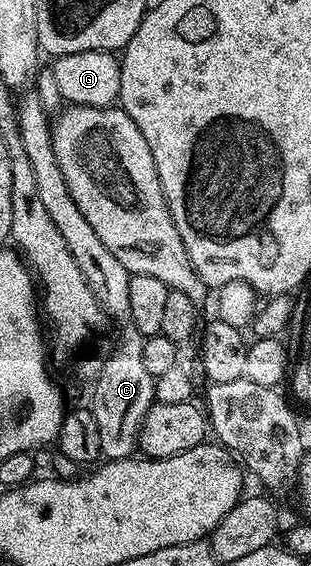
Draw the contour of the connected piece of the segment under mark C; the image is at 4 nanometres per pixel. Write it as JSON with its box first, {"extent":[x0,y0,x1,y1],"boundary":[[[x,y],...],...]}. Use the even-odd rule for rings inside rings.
{"extent":[18,95,156,461],"boundary":[[[30,95],[18,102],[19,130],[21,143],[25,143],[25,155],[29,155],[29,163],[33,163],[33,175],[41,199],[53,223],[65,239],[77,267],[81,267],[81,275],[85,275],[85,283],[93,291],[99,306],[107,312],[112,322],[119,324],[119,334],[115,337],[115,350],[106,354],[103,367],[94,378],[95,394],[91,397],[89,408],[93,419],[97,419],[97,432],[101,434],[101,454],[113,461],[122,461],[136,452],[141,440],[143,422],[147,412],[156,404],[155,380],[145,368],[141,359],[141,351],[145,338],[137,327],[133,327],[129,315],[129,279],[130,271],[119,260],[113,259],[113,251],[97,239],[97,231],[89,227],[89,219],[81,215],[81,207],[73,203],[73,195],[67,193],[65,175],[57,167],[56,156],[53,155],[49,110],[41,103],[38,95]],[[48,117],[48,121],[47,121]]]}

